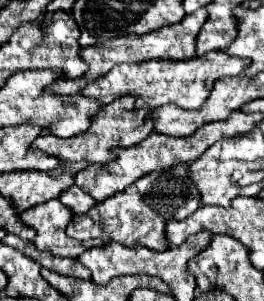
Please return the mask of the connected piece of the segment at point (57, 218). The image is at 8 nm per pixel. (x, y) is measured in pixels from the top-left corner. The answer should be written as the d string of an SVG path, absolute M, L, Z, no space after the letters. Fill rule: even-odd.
M50 200L50 202L44 202L44 204L38 204L38 206L32 206L28 210L24 210L20 214L22 222L26 222L28 226L32 226L38 236L36 236L36 248L38 250L48 250L56 256L70 256L70 258L78 258L84 250L90 250L94 246L104 246L104 242L100 240L86 240L86 242L76 242L74 238L68 238L66 236L66 226L72 218L72 210L68 210L60 200Z

